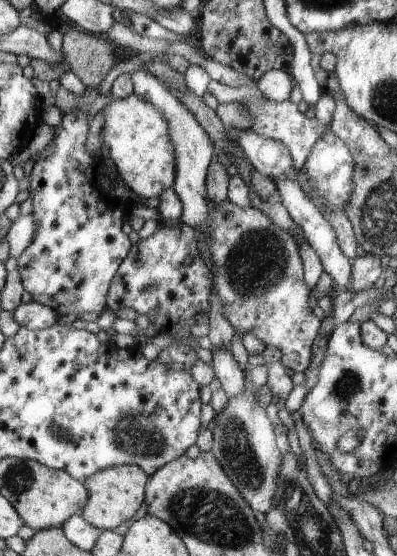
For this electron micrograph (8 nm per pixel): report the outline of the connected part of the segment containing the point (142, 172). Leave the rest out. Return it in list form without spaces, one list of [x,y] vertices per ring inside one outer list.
[[[132,92],[124,99],[116,98],[104,111],[103,136],[110,159],[126,185],[144,200],[159,197],[175,182],[175,147],[170,128],[162,112],[145,97]]]

